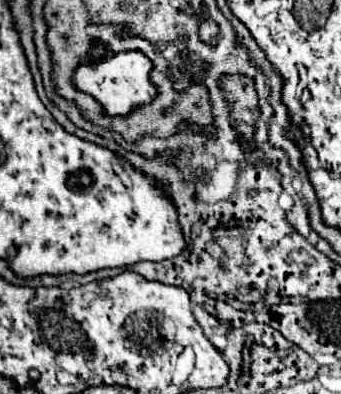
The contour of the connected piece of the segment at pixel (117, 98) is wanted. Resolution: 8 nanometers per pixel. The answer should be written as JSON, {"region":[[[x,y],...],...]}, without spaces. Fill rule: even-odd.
{"region":[[[94,47],[94,65],[80,65],[76,69],[76,83],[82,91],[94,95],[110,115],[126,115],[130,113],[138,103],[148,103],[154,99],[154,85],[150,83],[150,69],[152,63],[148,57],[144,57],[140,51],[128,51],[118,53],[110,59],[102,59],[102,49]]]}

